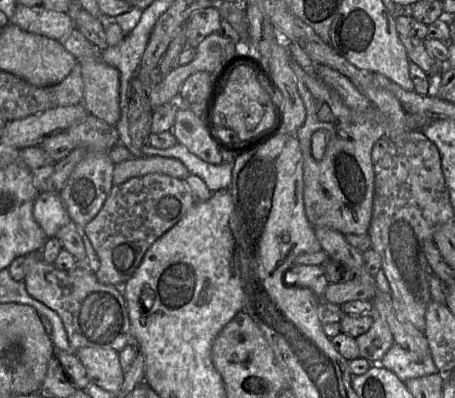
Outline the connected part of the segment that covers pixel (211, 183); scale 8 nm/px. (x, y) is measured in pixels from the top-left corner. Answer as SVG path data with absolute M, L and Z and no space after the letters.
M179 142L168 149L158 149L149 143L142 149L144 156L161 156L180 160L195 175L204 180L210 191L216 192L221 189L229 189L232 181L232 170L234 162L213 165L200 159L191 153Z

